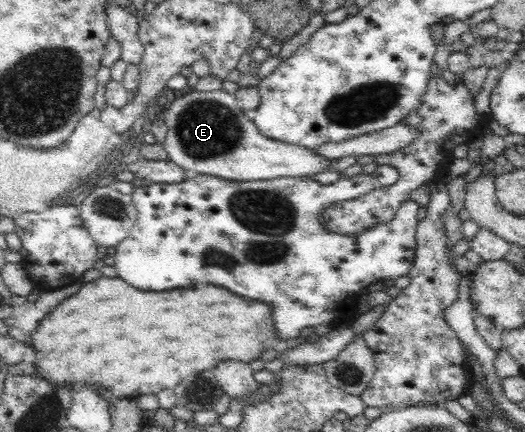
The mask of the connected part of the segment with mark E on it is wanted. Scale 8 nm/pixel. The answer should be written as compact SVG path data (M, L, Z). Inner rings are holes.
M212 90L212 92L192 91L181 97L174 96L166 106L166 112L162 112L168 132L163 143L163 148L168 154L169 160L178 164L184 171L190 174L206 174L225 179L226 181L270 181L276 178L313 178L315 175L332 171L333 162L322 157L317 150L306 149L299 145L279 142L266 137L249 120L244 111L237 106L235 96L224 91Z

